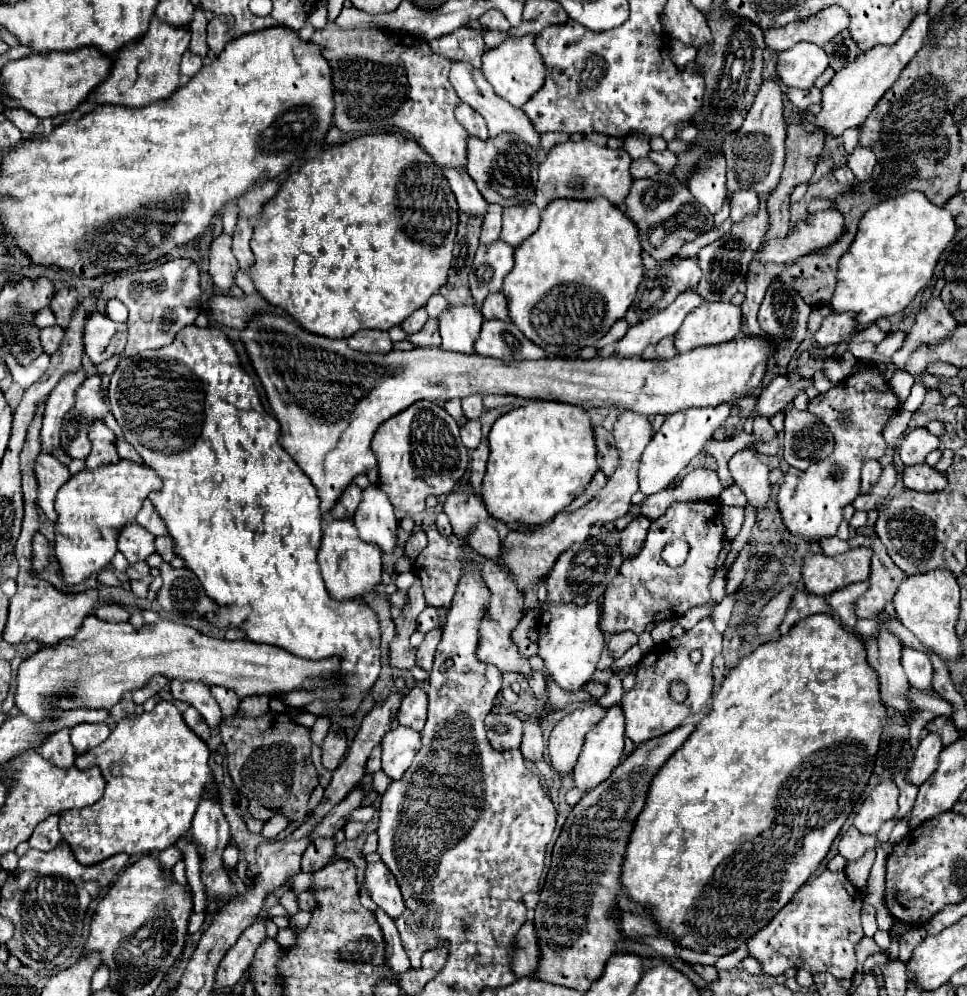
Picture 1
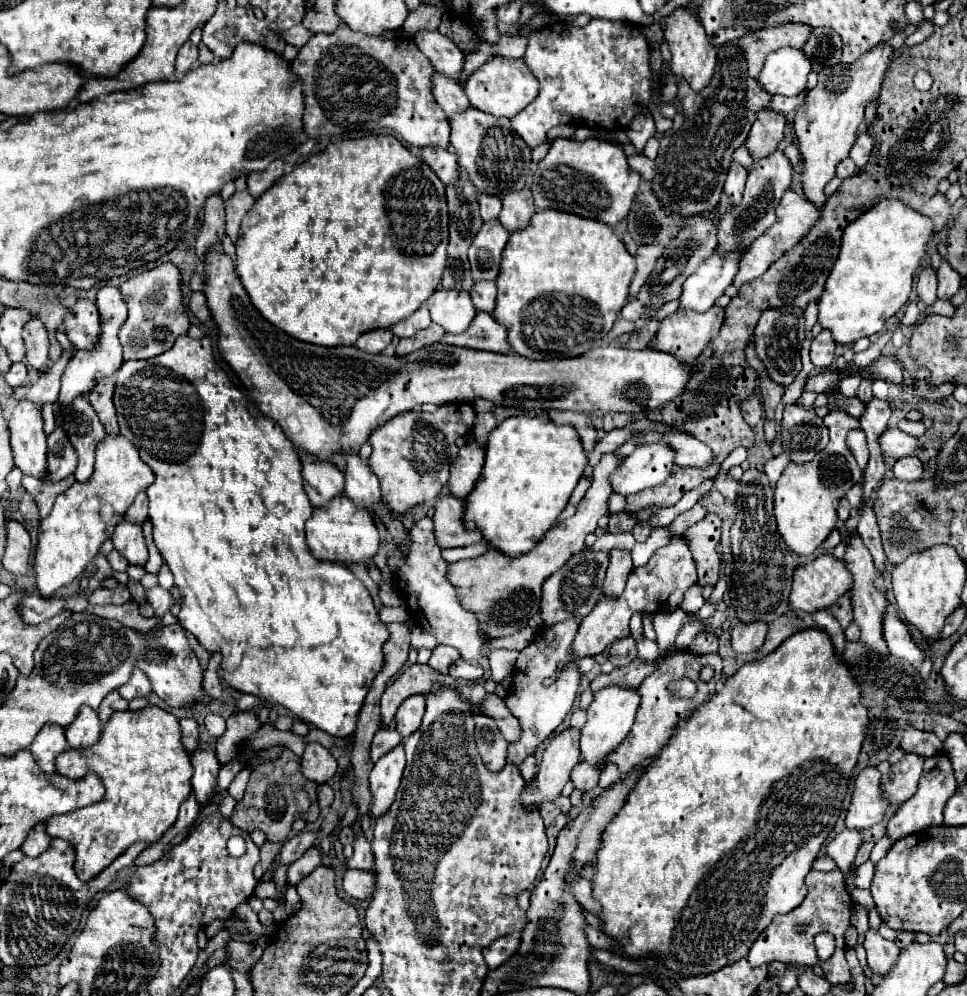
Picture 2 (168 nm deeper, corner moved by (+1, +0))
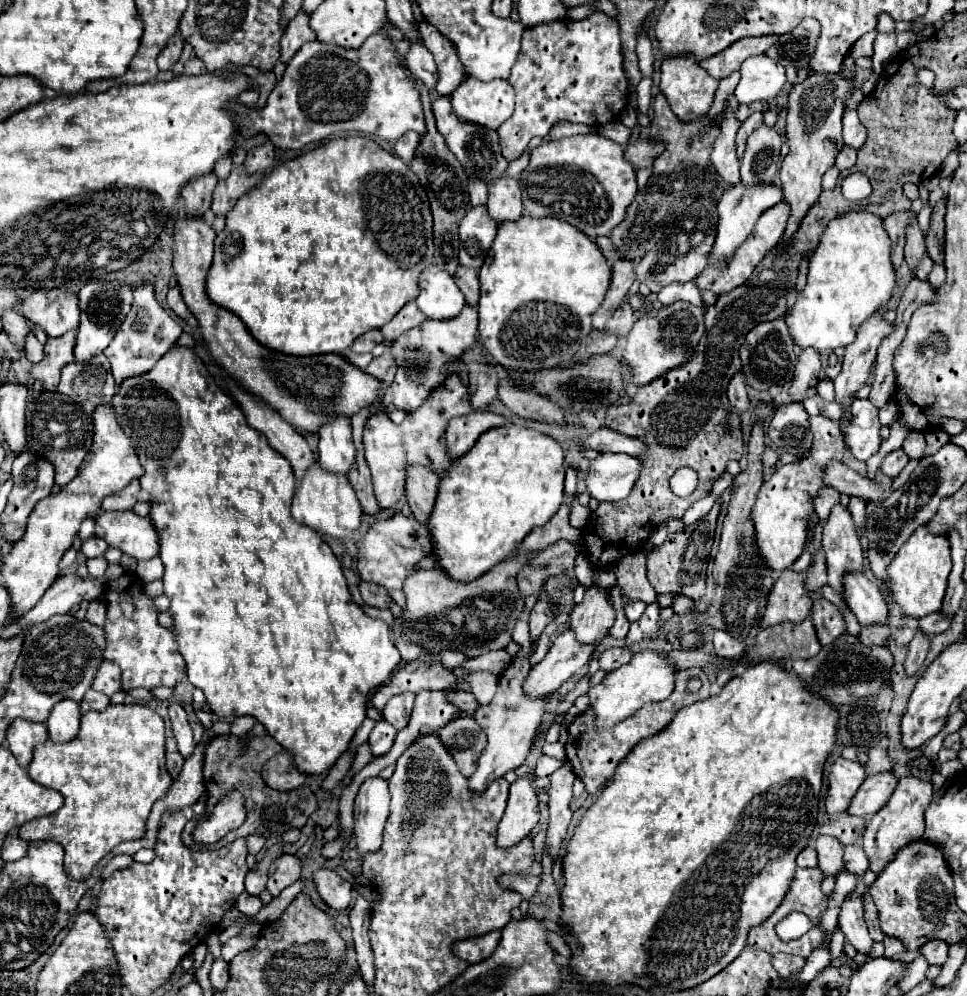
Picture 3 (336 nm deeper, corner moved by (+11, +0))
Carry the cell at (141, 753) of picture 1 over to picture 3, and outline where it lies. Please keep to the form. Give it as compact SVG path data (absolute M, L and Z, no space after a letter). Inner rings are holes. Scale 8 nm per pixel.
M110 704L104 712L86 712L80 720L80 732L74 740L66 744L54 744L46 740L34 748L34 758L26 768L28 778L58 790L64 796L64 806L50 816L30 820L20 826L18 836L32 840L54 840L64 846L66 862L64 870L76 880L90 876L94 866L120 842L138 840L144 836L146 818L152 810L152 804L166 794L170 788L170 774L164 760L164 720L142 704Z

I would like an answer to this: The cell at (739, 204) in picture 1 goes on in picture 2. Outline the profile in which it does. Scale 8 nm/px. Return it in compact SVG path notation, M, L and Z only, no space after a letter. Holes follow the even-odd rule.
M730 164L730 172L728 172L728 178L724 182L724 192L734 206L738 206L742 202L746 176L748 176L748 170L742 164Z

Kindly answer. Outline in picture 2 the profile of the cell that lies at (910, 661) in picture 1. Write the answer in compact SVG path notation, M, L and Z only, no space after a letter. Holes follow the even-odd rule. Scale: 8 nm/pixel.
M888 612L884 618L884 638L888 642L890 654L900 658L902 662L912 664L914 668L918 668L924 662L924 652L912 640L908 626L900 618L896 618Z

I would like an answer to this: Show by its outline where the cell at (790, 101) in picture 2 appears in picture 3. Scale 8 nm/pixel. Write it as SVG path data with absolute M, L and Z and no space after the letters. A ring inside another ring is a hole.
M754 112L746 122L742 122L742 126L740 126L738 134L736 134L736 154L738 154L738 160L742 160L742 156L744 156L744 142L756 130L756 126L762 122L762 116L764 116L762 112Z

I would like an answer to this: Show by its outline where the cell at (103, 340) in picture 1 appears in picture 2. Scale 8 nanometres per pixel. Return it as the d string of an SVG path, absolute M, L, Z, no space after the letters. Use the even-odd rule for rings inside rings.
M78 300L64 320L70 342L80 350L92 350L100 342L100 312L94 302Z

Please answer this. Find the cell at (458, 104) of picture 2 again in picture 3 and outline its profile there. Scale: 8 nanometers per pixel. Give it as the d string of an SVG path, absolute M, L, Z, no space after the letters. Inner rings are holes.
M418 40L418 42L412 42L410 44L410 50L406 54L406 64L408 64L408 70L418 76L426 88L434 94L434 86L436 86L436 64L434 64L434 58L430 54L430 50Z

